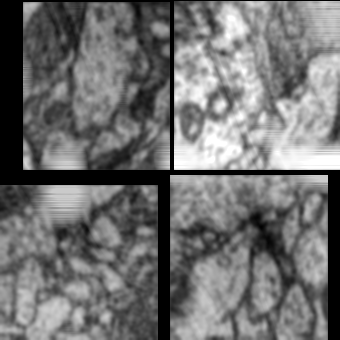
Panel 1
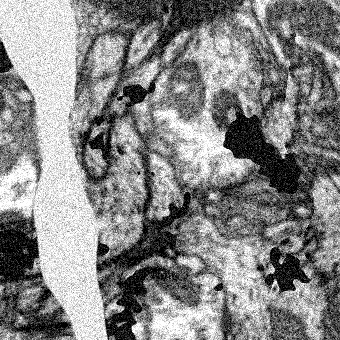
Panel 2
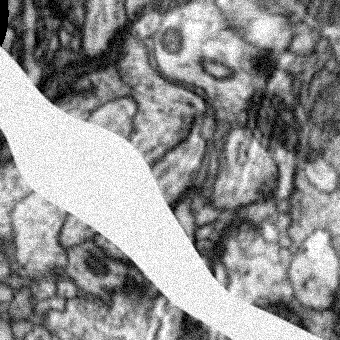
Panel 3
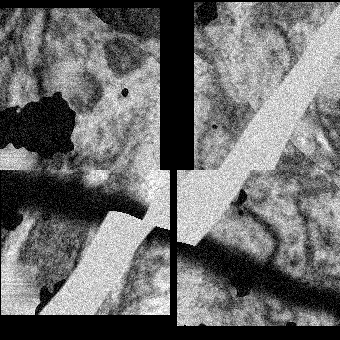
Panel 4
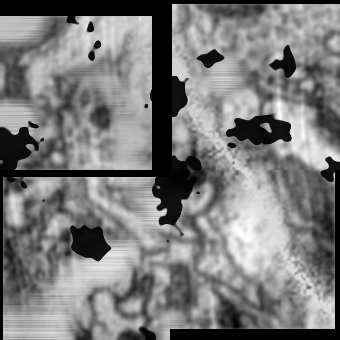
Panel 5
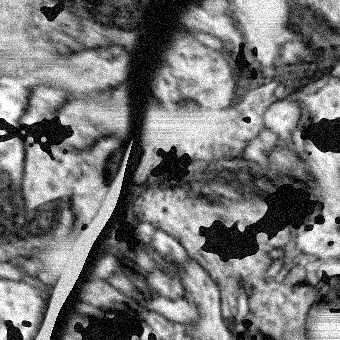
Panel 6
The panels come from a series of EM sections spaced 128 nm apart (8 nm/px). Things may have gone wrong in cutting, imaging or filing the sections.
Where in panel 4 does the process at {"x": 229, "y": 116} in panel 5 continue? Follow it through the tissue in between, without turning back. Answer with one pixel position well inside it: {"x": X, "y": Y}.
{"x": 269, "y": 195}

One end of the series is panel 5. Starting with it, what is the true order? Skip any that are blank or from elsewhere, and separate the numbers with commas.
5, 1, 6, 2, 4, 3

